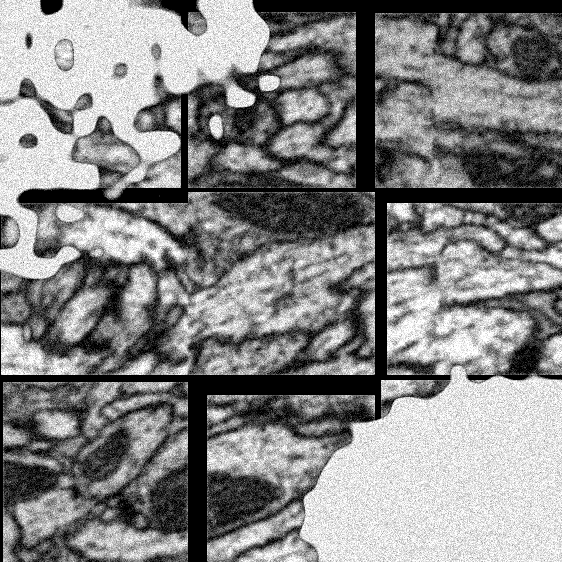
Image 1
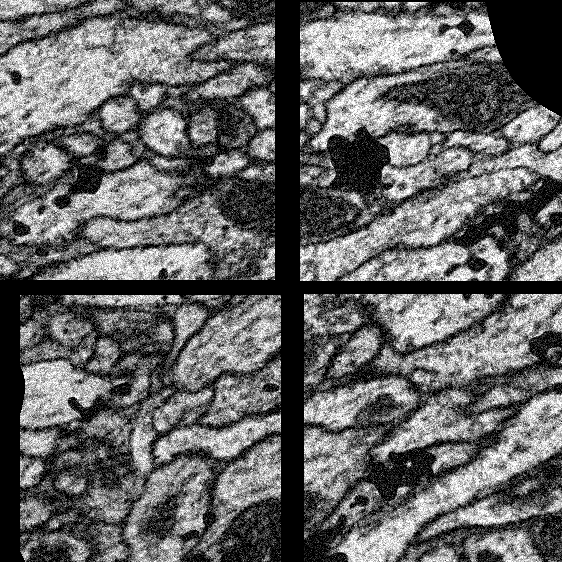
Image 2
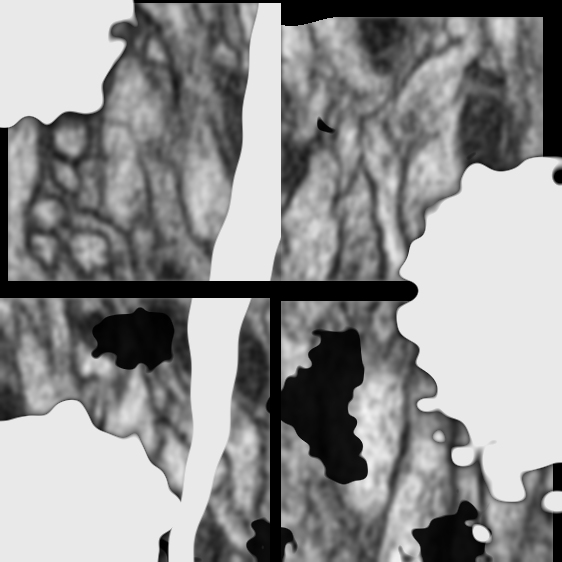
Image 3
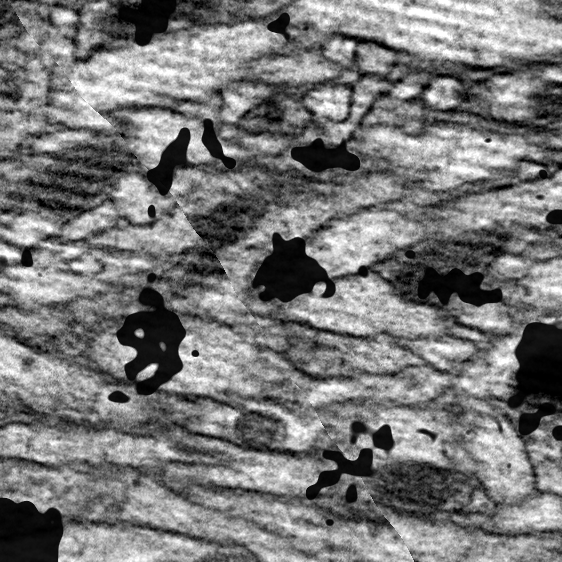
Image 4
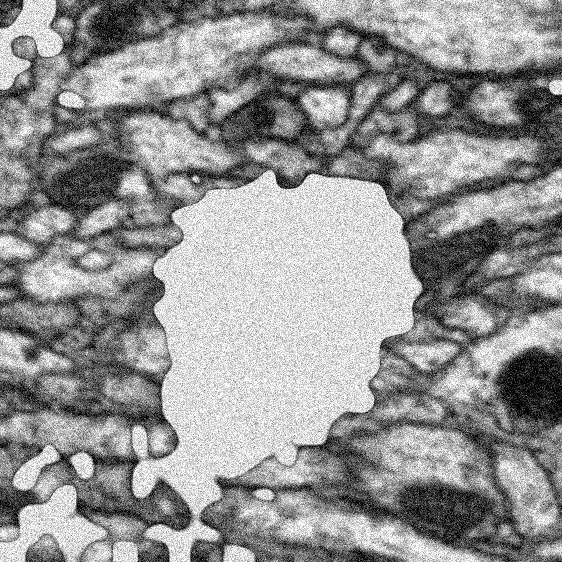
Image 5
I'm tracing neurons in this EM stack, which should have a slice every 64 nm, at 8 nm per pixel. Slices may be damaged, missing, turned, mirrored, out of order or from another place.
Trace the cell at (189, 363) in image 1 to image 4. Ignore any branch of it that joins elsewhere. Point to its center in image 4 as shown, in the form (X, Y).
(445, 353)

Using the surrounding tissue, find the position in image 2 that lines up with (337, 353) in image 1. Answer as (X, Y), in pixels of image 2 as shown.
(381, 348)

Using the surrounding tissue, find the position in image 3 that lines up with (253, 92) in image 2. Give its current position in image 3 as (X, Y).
(80, 366)

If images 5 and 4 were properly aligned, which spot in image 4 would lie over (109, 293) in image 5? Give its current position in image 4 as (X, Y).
(103, 297)

